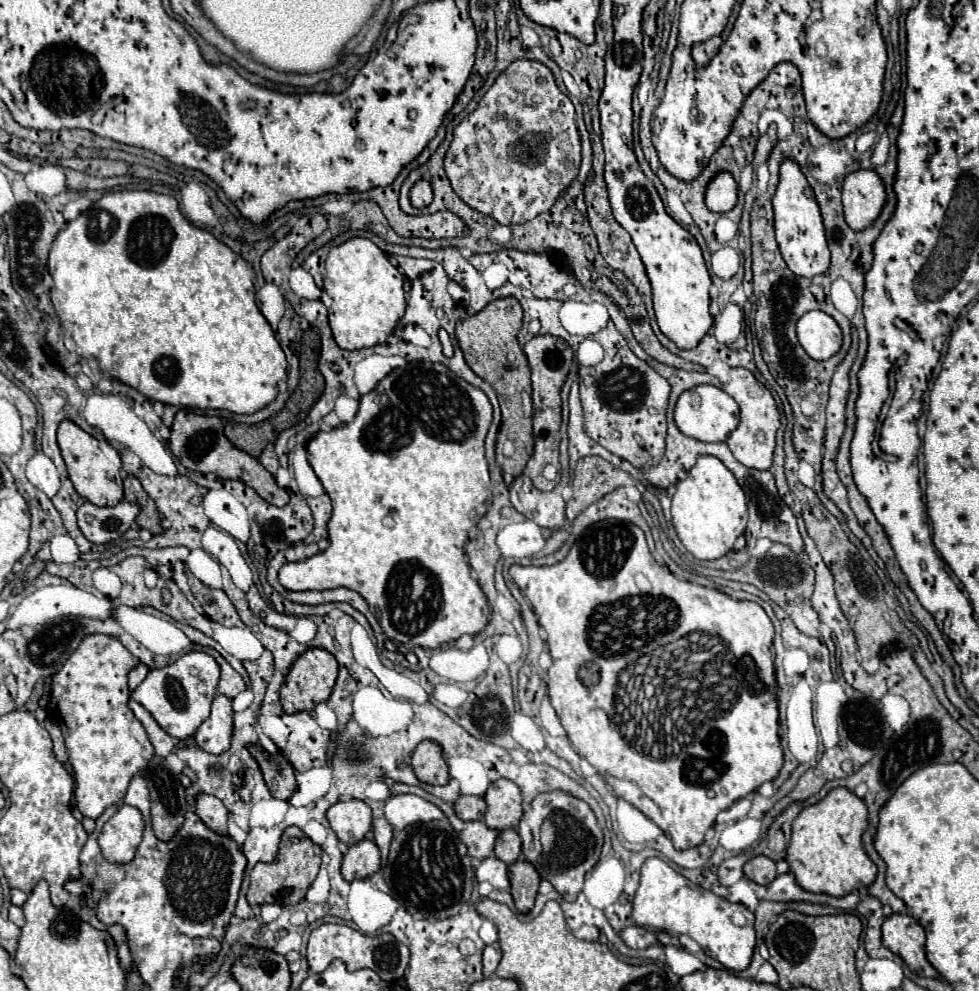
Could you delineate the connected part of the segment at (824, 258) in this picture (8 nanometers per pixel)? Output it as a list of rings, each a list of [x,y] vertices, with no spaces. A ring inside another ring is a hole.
[[[787,160],[781,166],[781,184],[777,186],[775,192],[773,210],[775,210],[777,242],[789,270],[797,276],[807,276],[807,278],[823,274],[829,268],[831,252],[825,238],[821,210],[807,178],[803,176],[803,172],[799,172],[799,166],[793,164],[791,160]]]

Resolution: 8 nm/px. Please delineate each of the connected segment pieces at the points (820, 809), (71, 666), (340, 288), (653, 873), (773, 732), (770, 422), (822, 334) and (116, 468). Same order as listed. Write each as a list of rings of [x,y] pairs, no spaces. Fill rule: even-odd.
[[[835,788],[821,802],[799,812],[793,822],[793,834],[785,860],[789,862],[801,888],[807,892],[821,892],[841,898],[875,882],[877,866],[865,854],[861,842],[869,824],[867,816],[865,802],[847,788]]]
[[[89,634],[81,640],[79,648],[67,658],[61,670],[52,677],[50,693],[49,718],[55,720],[63,732],[65,748],[69,752],[69,762],[73,766],[75,778],[75,804],[87,818],[99,818],[103,810],[115,802],[119,802],[129,786],[129,780],[145,768],[145,764],[153,756],[153,744],[147,738],[145,728],[135,718],[131,708],[127,706],[129,700],[129,686],[127,674],[139,664],[139,660],[119,642],[105,634]]]
[[[351,238],[333,246],[325,262],[323,282],[323,290],[333,300],[333,306],[328,309],[333,338],[343,350],[383,344],[405,314],[405,276],[389,262],[387,254],[367,238]]]
[[[647,858],[641,866],[641,880],[635,892],[631,920],[639,926],[649,926],[649,928],[663,930],[677,936],[687,934],[701,944],[705,954],[709,954],[713,960],[721,962],[725,968],[735,972],[745,970],[753,956],[755,914],[743,904],[733,904],[713,894],[711,890],[705,890],[699,884],[693,884],[691,880],[675,872],[661,858]]]
[[[603,520],[603,522],[589,526],[581,534],[581,538],[573,544],[571,552],[567,554],[563,562],[557,562],[553,566],[513,564],[509,568],[509,574],[519,586],[519,590],[533,604],[539,624],[547,632],[547,644],[549,644],[551,658],[553,658],[553,666],[547,672],[549,698],[569,736],[571,748],[591,762],[591,766],[613,788],[615,796],[627,800],[629,804],[639,808],[647,818],[651,818],[673,840],[677,850],[699,846],[705,838],[705,832],[715,824],[715,818],[721,810],[729,808],[739,798],[745,798],[749,792],[755,792],[763,782],[771,782],[777,778],[783,766],[783,750],[779,742],[779,714],[777,714],[777,696],[775,696],[777,682],[775,682],[773,654],[769,648],[773,642],[773,624],[759,604],[733,600],[731,596],[715,588],[705,588],[699,584],[677,580],[669,572],[667,566],[661,566],[655,562],[655,558],[651,556],[647,548],[643,530],[631,522],[621,522],[621,520]],[[585,658],[591,658],[589,662],[597,662],[597,666],[601,668],[601,680],[597,686],[591,686],[591,688],[585,688],[581,680],[577,678],[577,666],[583,666]],[[627,666],[631,666],[633,670],[631,680],[627,682],[627,686],[621,686],[617,684],[617,676]],[[709,790],[713,790],[717,798],[709,798],[707,794]]]
[[[733,368],[731,370],[731,382],[725,386],[725,392],[739,404],[741,408],[741,424],[737,430],[731,432],[727,446],[731,448],[733,456],[747,468],[755,470],[769,470],[773,464],[773,450],[775,450],[775,434],[781,426],[781,416],[775,404],[775,398],[767,390],[765,384],[761,384],[749,370],[745,368]]]
[[[813,310],[801,316],[797,322],[797,336],[805,352],[813,360],[829,360],[843,342],[843,332],[839,324],[825,312]]]
[[[63,420],[57,428],[57,444],[61,456],[67,464],[69,478],[75,490],[95,506],[115,506],[123,500],[123,478],[121,478],[121,458],[117,450],[107,440],[97,440],[81,430],[75,422]]]

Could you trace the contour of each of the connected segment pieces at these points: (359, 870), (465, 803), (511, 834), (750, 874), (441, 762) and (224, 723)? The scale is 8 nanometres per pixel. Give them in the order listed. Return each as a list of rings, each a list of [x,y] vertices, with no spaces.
[[[361,840],[349,846],[347,854],[343,856],[341,874],[345,880],[353,882],[357,878],[369,878],[381,868],[381,854],[373,840]]]
[[[459,796],[453,808],[461,820],[483,820],[487,804],[481,796]]]
[[[509,828],[499,832],[497,842],[495,842],[495,856],[503,860],[505,864],[513,864],[521,856],[521,838],[517,830]]]
[[[757,856],[753,860],[749,860],[745,864],[745,876],[757,884],[771,884],[777,876],[777,870],[775,870],[775,862],[767,856]]]
[[[433,740],[421,742],[411,758],[411,766],[415,776],[425,784],[447,784],[449,782],[449,766],[443,758],[441,746]]]
[[[217,694],[211,704],[211,714],[199,726],[195,740],[209,754],[223,754],[231,746],[231,736],[233,736],[231,698]]]

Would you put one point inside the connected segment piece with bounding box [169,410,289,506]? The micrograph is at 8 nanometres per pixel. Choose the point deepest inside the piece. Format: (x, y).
(198, 441)

